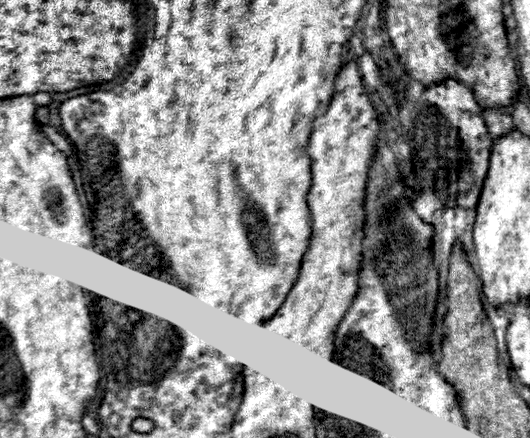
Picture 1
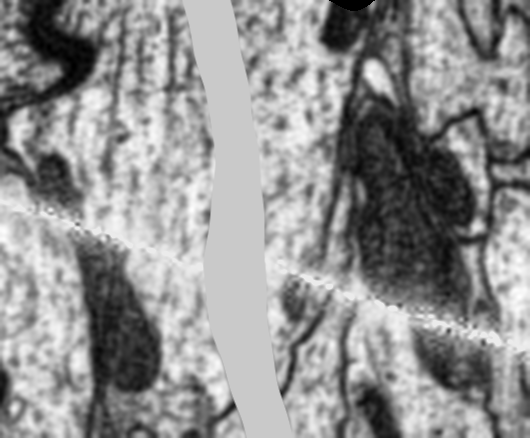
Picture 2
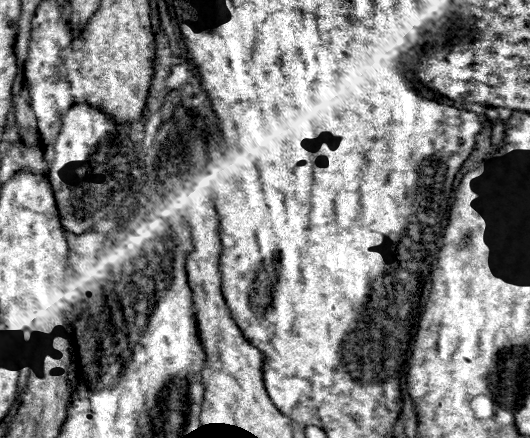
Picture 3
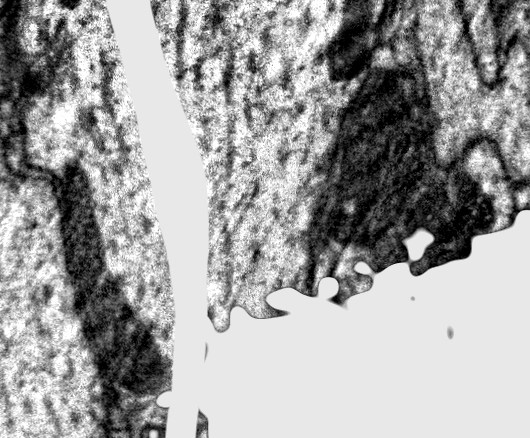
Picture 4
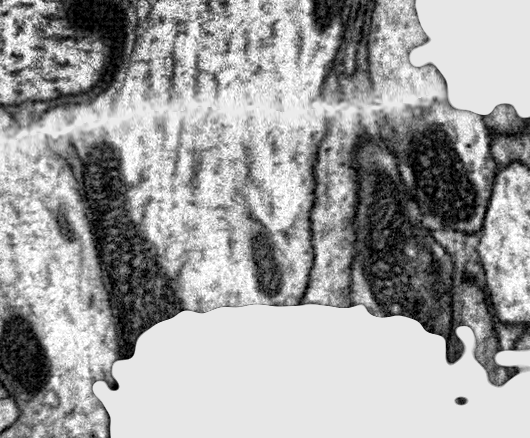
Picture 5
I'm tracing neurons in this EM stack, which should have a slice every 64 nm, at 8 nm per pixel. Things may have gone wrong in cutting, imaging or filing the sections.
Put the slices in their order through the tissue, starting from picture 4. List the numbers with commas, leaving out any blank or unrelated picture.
4, 2, 3, 5, 1

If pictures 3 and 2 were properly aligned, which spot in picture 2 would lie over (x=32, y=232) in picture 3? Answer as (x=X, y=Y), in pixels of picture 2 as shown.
(x=511, y=234)

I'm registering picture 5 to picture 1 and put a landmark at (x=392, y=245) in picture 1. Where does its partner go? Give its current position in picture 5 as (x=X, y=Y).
(x=393, y=264)

